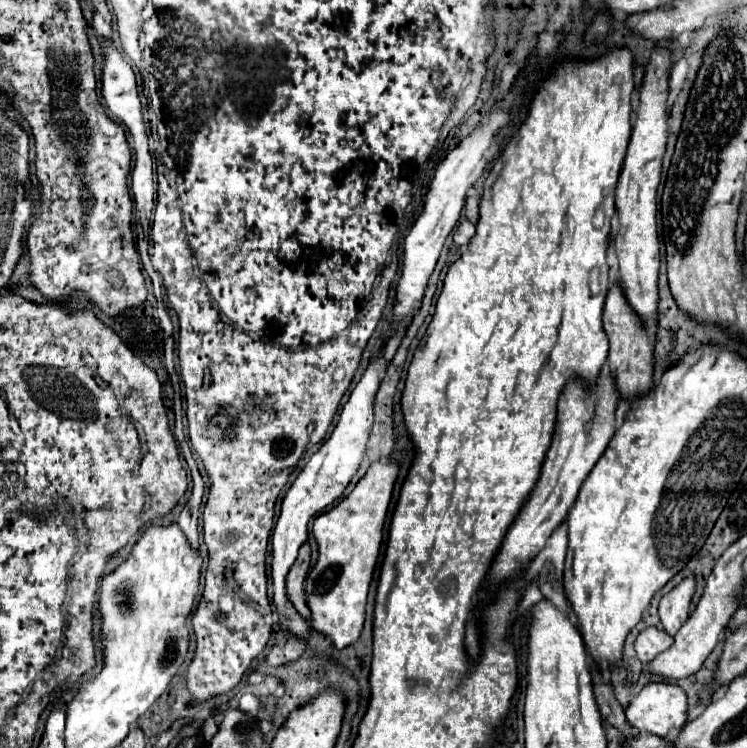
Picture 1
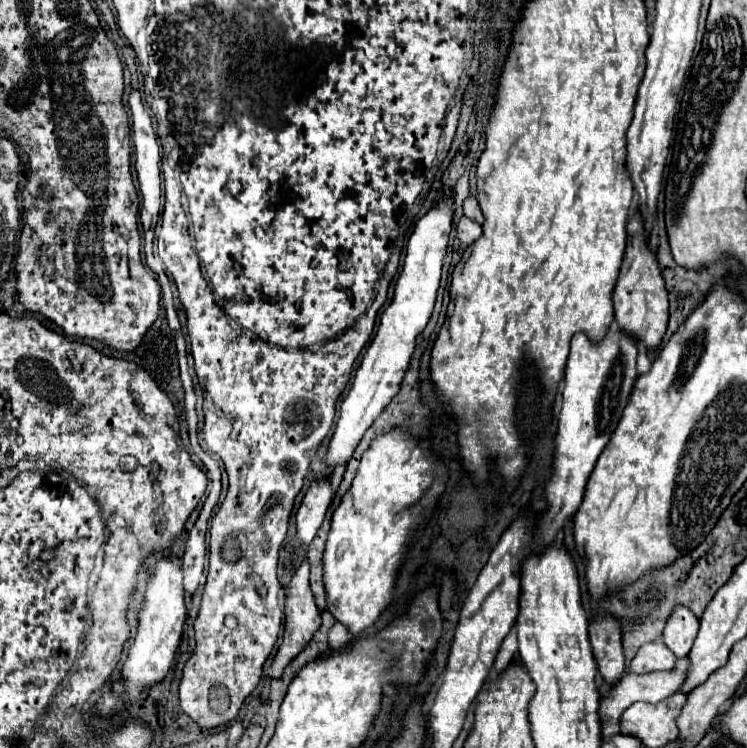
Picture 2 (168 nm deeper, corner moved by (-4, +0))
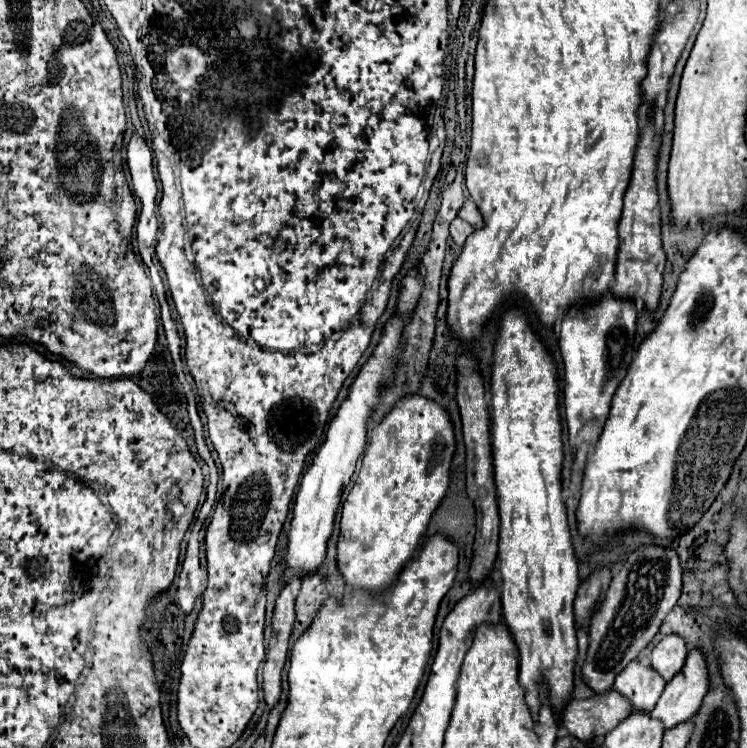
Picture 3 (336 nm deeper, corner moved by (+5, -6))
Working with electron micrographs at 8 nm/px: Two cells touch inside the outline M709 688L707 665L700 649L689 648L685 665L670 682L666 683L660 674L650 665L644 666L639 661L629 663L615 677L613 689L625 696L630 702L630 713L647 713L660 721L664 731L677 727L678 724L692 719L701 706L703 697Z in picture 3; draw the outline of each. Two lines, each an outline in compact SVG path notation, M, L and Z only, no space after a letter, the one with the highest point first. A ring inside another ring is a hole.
M689 648L685 665L666 683L651 718L660 721L664 731L692 719L709 688L707 665L700 649Z
M636 660L617 674L613 689L629 700L630 713L650 714L665 686L665 680L651 665L644 666Z

